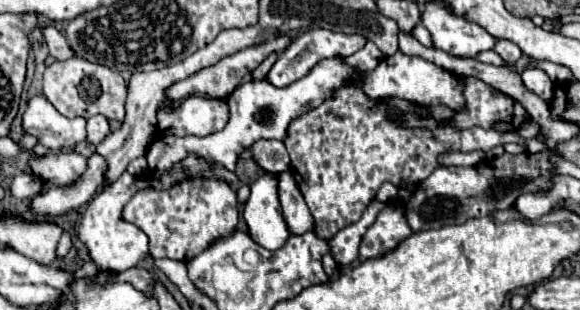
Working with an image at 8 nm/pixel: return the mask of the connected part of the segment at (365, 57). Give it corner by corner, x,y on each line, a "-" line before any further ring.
368,40
361,50
351,56
345,57
345,62
356,70
369,72
369,70
373,70
384,57
381,50
379,50
373,42

